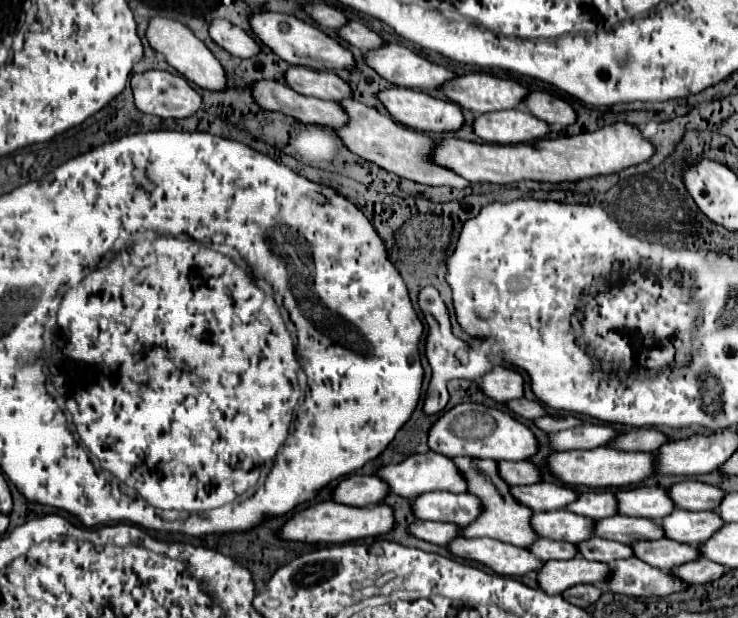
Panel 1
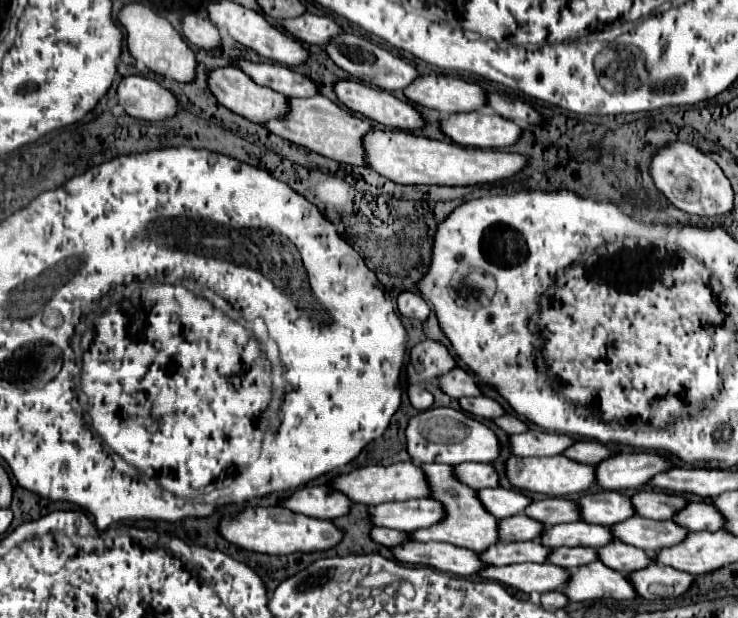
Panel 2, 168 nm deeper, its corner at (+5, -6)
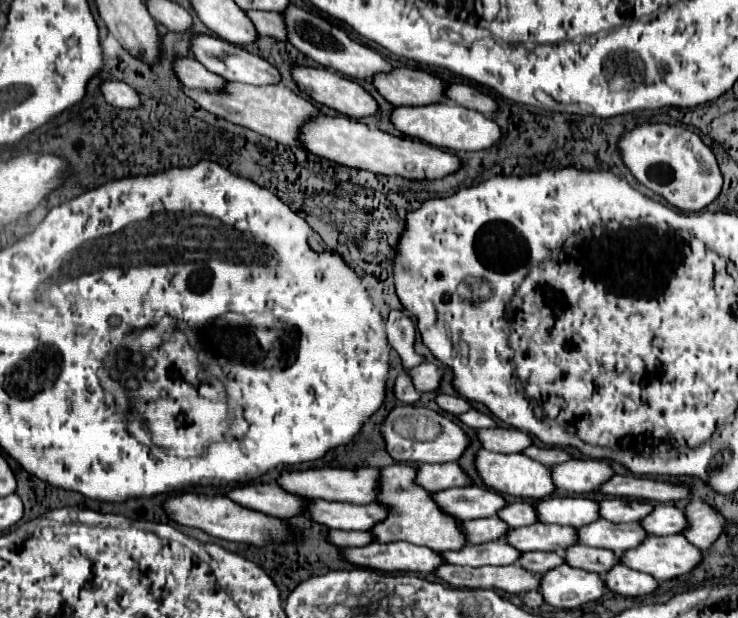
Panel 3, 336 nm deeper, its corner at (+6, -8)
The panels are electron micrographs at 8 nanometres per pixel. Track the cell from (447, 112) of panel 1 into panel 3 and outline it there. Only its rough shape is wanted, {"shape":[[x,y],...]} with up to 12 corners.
{"shape":[[294,66],[292,80],[314,102],[350,118],[378,112],[354,80]]}

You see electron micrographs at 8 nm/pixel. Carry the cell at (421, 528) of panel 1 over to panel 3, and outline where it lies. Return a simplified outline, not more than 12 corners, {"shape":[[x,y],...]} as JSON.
{"shape":[[328,530],[326,540],[338,548],[372,542],[370,532]]}

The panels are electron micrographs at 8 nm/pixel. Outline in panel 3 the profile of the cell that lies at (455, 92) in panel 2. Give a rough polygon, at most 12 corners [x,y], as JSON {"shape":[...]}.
{"shape":[[396,66],[372,76],[394,106],[444,98],[444,82],[418,68]]}

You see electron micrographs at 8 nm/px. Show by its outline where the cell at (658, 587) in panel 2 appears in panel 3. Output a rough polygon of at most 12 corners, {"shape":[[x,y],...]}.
{"shape":[[616,564],[604,576],[614,594],[634,598],[658,582],[644,572]]}

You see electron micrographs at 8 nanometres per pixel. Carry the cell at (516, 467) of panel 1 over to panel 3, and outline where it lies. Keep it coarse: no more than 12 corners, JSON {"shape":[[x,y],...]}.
{"shape":[[456,462],[422,464],[416,484],[428,492],[468,486]]}

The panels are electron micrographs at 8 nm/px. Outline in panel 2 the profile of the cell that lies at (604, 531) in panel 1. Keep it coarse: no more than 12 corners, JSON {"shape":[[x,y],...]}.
{"shape":[[589,522],[549,526],[545,546],[603,548],[615,536]]}

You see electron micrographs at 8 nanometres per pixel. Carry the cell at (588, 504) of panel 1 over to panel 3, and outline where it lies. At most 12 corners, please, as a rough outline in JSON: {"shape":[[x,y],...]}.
{"shape":[[528,502],[508,504],[496,516],[510,528],[538,520]]}

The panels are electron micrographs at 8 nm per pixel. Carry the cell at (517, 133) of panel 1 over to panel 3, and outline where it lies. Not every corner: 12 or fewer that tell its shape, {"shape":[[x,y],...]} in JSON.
{"shape":[[458,104],[394,106],[408,138],[448,150],[486,150],[494,120]]}

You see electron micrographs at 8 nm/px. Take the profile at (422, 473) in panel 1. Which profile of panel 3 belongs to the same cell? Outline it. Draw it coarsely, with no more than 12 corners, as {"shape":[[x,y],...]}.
{"shape":[[376,468],[282,470],[278,486],[304,498],[376,502]]}

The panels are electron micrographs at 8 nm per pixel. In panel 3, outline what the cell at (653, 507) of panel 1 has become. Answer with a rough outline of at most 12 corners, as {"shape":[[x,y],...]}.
{"shape":[[588,498],[534,502],[538,522],[580,528],[598,520]]}

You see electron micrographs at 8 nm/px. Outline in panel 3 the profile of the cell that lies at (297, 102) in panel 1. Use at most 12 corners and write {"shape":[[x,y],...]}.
{"shape":[[176,56],[174,74],[188,88],[220,92],[224,78],[198,60]]}

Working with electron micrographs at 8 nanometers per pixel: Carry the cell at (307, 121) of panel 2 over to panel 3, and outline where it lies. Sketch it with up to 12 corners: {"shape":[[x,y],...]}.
{"shape":[[282,84],[182,86],[200,108],[280,144],[320,114]]}

